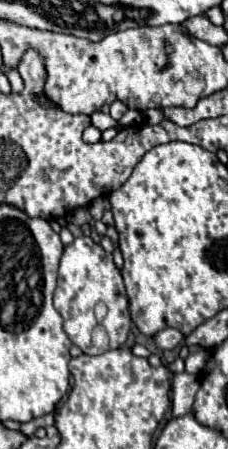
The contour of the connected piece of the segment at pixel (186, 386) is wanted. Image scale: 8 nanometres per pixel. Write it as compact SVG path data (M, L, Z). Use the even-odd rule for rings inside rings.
M175 373L173 375L173 415L181 417L193 409L195 395L199 391L199 377L191 373Z

